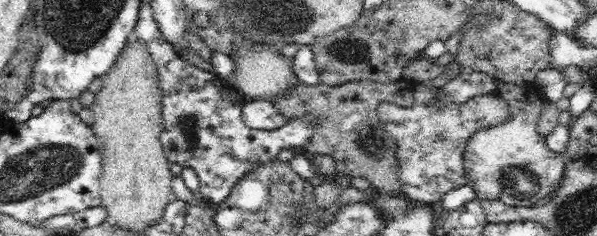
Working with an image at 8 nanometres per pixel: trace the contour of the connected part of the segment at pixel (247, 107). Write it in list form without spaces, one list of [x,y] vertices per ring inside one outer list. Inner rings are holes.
[[[266,100],[244,101],[241,118],[248,128],[260,130],[276,130],[288,121],[284,114],[274,108],[273,102]]]

